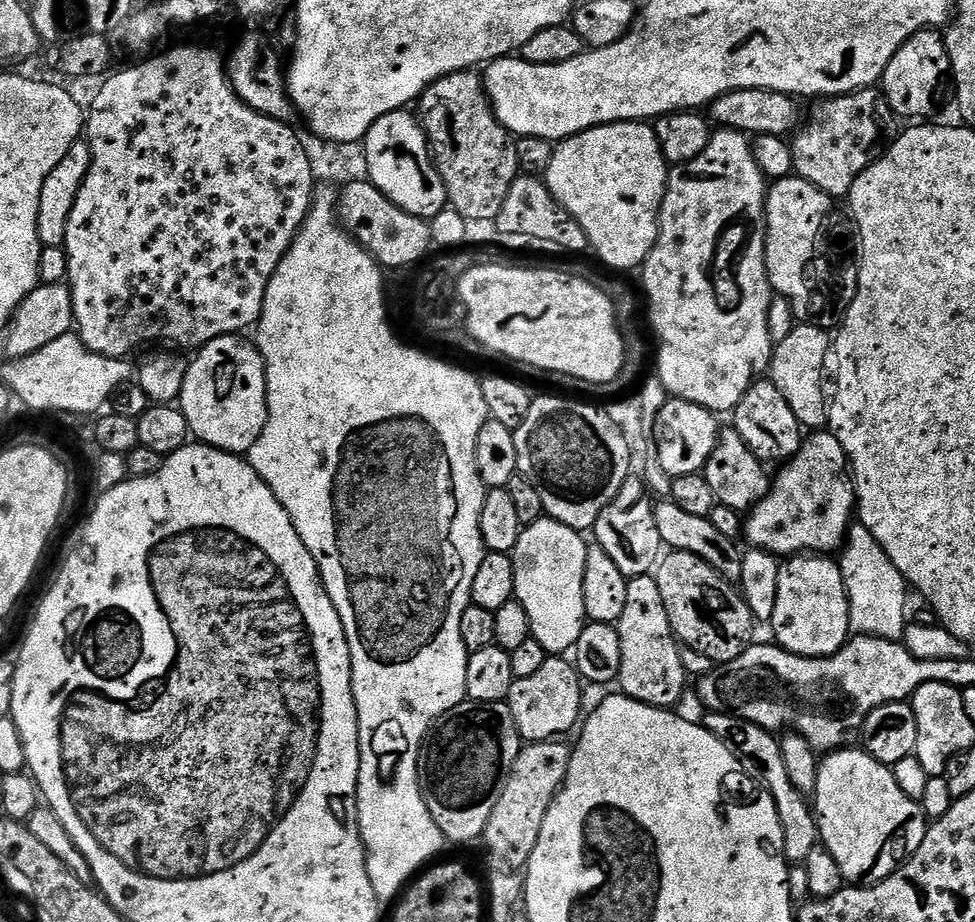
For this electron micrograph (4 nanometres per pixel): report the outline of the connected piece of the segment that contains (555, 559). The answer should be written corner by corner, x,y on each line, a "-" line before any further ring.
542,518
538,522
527,525
521,531
517,544
511,550
512,565
514,566
514,586
516,587
515,599
526,610
526,618
530,618
530,630
532,631
532,639
537,640
542,647
549,652
549,654
568,654
573,651
578,642
578,634
582,634
586,617
584,615
584,599
582,598
582,578
586,574
586,554
590,547
589,541
584,541
585,537
574,531
570,526
566,526
562,522
551,518

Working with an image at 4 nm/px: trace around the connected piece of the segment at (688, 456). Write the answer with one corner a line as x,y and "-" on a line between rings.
670,398
664,403
651,428
652,436
656,439
656,460
668,478
703,473
704,463
710,458
722,431
721,425
716,425
716,420
717,413
694,402

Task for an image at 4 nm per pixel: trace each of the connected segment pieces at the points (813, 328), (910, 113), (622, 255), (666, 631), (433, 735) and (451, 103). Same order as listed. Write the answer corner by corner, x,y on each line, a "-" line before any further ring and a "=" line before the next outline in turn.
807,322
797,323
794,330
790,330
787,338
782,338
780,344
775,345
772,349
772,362
770,365
770,379
774,386
790,402
790,410
794,410
794,418
798,418
801,429
804,430
824,430
829,427
828,410
829,401
824,401
824,367
830,364
830,336
823,328
817,324
=
925,30
914,34
890,58
890,66
886,66
882,81
882,95
890,106
893,116
903,118
908,122
916,122
932,108
932,99
940,88
944,76
949,75
952,63
948,57
948,45
945,37
936,30
=
617,120
614,124
600,124
585,132
579,132
568,140
556,144
554,159
546,183
550,194
586,230
591,251
600,255
604,264
612,268
639,269
648,259
650,250
658,238
660,207
666,194
670,165
658,146
655,127
639,120
=
655,575
629,579
626,607
622,610
622,618
615,625
622,642
619,691
631,700
648,704
652,708
675,709
675,704
684,696
684,687
690,683
690,677
682,666
679,653
681,645
672,631
670,614
666,614
666,602
662,602
=
465,699
464,703
454,706
454,710
442,714
433,722
420,748
418,778
422,798
449,845
468,844
483,837
486,822
490,822
494,805
498,798
502,798
502,790
521,747
522,741
514,726
514,718
510,718
510,710
504,702
495,704
=
469,70
443,76
426,89
418,104
419,107
425,108
422,127
428,136
431,158
435,161
435,166
445,182
448,204
454,210
458,210
458,214
462,214
462,218
466,218
469,222
495,221
497,214
502,210
502,202
506,202
506,194
510,194
510,186
514,186
517,176
521,175
521,170
516,153
516,140
496,116
481,73

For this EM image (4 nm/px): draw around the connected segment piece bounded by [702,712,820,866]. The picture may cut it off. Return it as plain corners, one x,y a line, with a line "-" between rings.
708,712
705,717
703,717
702,723
708,732
723,742
736,755
738,762
742,762
749,773
755,774
759,783
774,798
774,806
778,810
778,818
782,822
784,859
796,866
803,865
810,850
817,848
820,831
816,825
813,805
809,803
804,794
795,788
786,772
779,739
768,729
749,720
731,716
728,712

